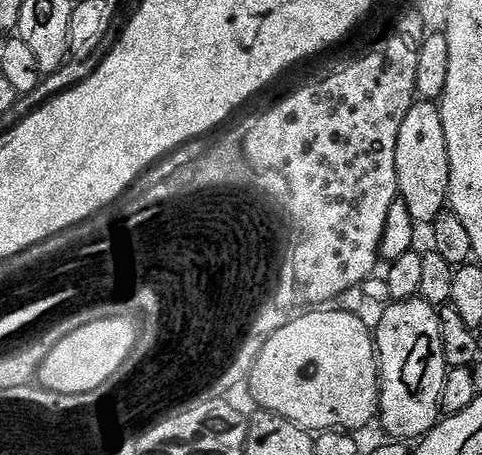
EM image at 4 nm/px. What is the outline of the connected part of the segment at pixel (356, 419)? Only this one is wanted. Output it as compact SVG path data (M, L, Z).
M313 308L308 312L302 313L300 316L290 317L289 323L266 340L266 344L259 352L258 359L255 360L254 366L250 370L247 381L247 389L249 394L258 403L256 404L262 410L270 410L272 414L283 416L287 420L291 420L295 424L299 424L305 430L310 432L320 432L322 430L343 430L346 432L358 432L369 421L376 419L379 414L377 398L381 395L379 385L379 371L377 368L377 347L375 345L374 335L365 327L362 315L352 314L351 312L339 311L334 308Z

